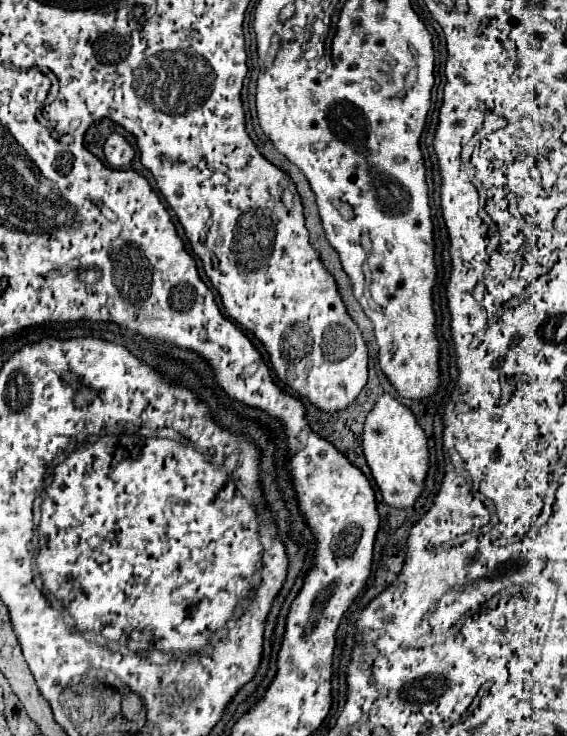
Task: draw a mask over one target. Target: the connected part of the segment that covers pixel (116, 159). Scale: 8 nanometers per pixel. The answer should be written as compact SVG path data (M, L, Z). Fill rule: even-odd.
M111 134L103 146L103 152L113 168L127 168L135 158L135 148L121 134Z

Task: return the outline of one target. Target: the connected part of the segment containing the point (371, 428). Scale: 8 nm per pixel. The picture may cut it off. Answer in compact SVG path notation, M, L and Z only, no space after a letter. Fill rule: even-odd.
M381 394L375 408L369 412L363 430L363 452L369 462L371 474L383 494L383 500L393 508L411 508L425 488L429 472L427 436L417 424L407 406L389 394Z

